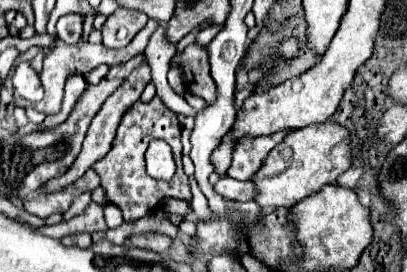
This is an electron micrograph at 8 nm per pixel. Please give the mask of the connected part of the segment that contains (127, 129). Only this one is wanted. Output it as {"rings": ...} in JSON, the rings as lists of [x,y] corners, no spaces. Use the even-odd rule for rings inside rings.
{"rings":[[[154,96],[152,102],[146,102],[146,104],[142,100],[138,100],[138,102],[134,102],[132,108],[128,108],[124,112],[110,152],[100,162],[96,162],[92,168],[100,174],[102,188],[106,190],[108,202],[122,208],[126,222],[142,218],[144,214],[148,214],[148,208],[158,206],[164,198],[190,200],[190,196],[192,196],[190,194],[190,180],[182,170],[180,134],[182,134],[182,126],[178,122],[176,114],[168,106],[164,106],[164,102],[158,96]],[[154,138],[162,138],[164,142],[168,142],[172,146],[172,154],[174,154],[178,170],[170,182],[152,180],[144,170],[144,152],[146,152],[150,140],[154,140]]]}

